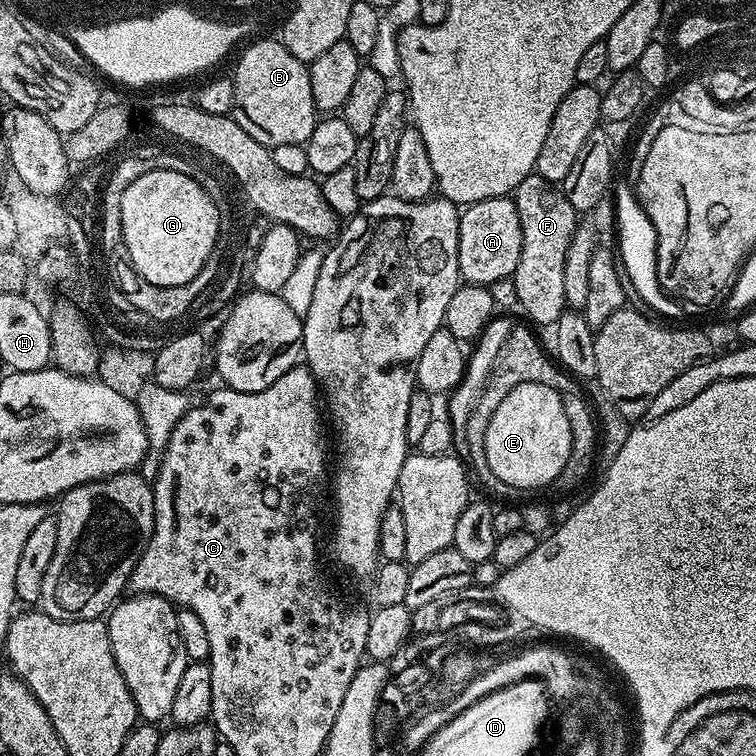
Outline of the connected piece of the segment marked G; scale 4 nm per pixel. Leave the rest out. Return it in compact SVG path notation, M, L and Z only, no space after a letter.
M153 168L122 194L122 248L144 282L182 286L202 270L214 249L220 210L200 181L172 169Z

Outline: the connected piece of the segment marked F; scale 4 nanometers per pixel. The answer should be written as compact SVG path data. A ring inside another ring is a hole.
M535 174L516 187L514 199L518 222L522 222L522 254L511 275L517 287L518 308L533 320L533 325L552 326L566 311L566 250L570 250L570 238L578 223L578 213L557 185Z

